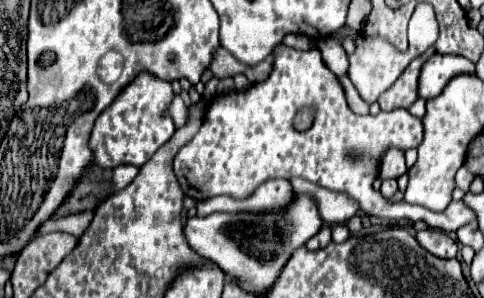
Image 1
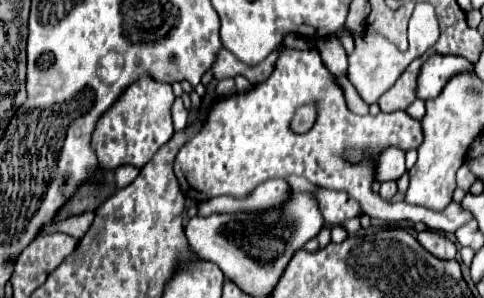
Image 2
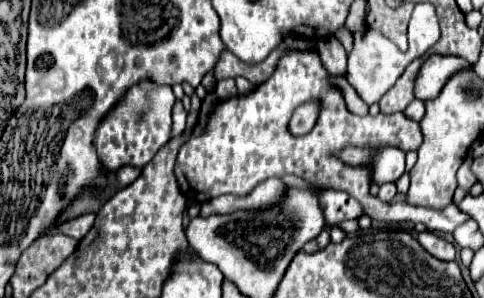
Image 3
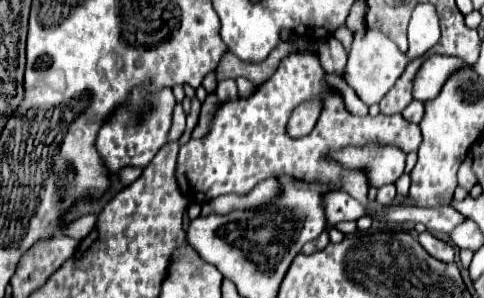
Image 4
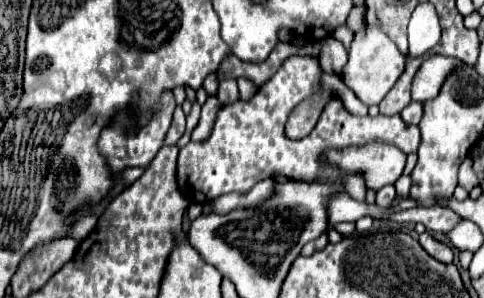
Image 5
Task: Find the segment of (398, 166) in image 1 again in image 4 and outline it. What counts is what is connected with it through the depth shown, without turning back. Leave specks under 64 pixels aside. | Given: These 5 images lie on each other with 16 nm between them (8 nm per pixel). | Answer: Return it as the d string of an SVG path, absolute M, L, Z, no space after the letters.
M368 144L364 148L352 146L336 152L336 162L348 170L364 170L368 174L368 186L380 188L394 184L402 176L406 154L396 146Z

